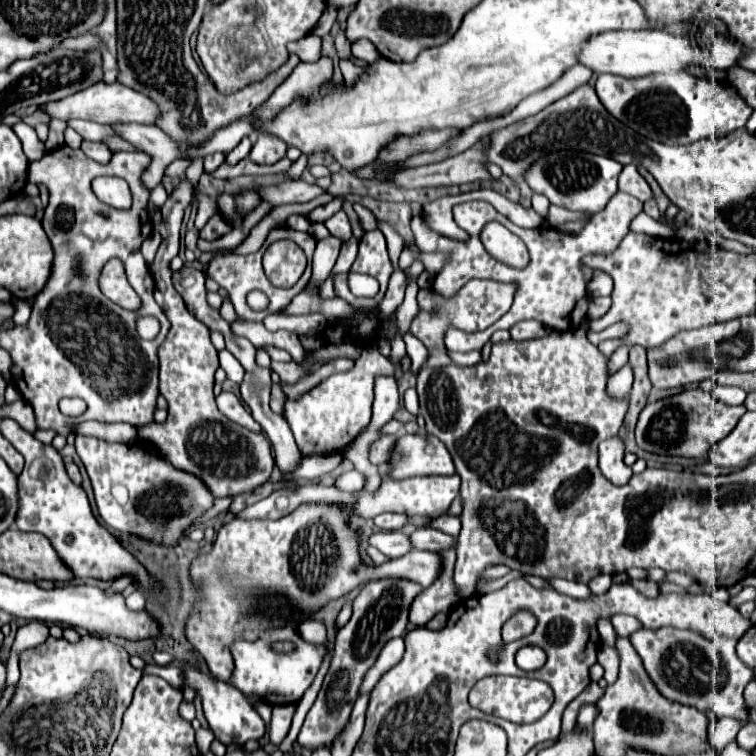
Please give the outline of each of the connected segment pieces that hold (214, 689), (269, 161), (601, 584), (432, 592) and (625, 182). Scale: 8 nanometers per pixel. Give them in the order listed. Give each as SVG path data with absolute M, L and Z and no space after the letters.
M184 667L184 677L186 677L186 685L194 687L196 693L202 697L202 705L204 705L204 715L208 719L208 725L214 733L214 737L218 741L222 741L224 745L244 745L250 739L262 739L266 733L266 725L262 721L262 717L256 713L254 705L232 685L222 683L212 679L210 675L204 675L200 671L196 671L194 667Z
M258 135L252 151L250 151L250 159L256 165L274 165L276 161L280 161L286 155L286 143L278 141L278 137L270 137L270 135Z
M596 575L592 581L588 581L588 587L592 593L602 595L604 591L608 591L612 585L612 575Z
M444 549L438 553L442 557L442 567L440 567L440 575L438 579L422 589L412 605L410 605L410 613L408 613L408 621L412 625L426 625L436 613L448 613L458 601L458 589L452 581L454 575L454 561L456 561L456 549Z
M626 165L620 173L620 181L618 181L618 189L624 193L630 193L632 197L644 201L652 199L652 191L648 187L648 183L644 181L644 177L638 173L636 165Z

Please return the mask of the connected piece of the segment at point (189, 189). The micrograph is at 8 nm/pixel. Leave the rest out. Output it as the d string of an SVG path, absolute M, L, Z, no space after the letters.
M182 177L182 181L174 187L168 201L164 203L162 221L156 225L156 231L162 235L162 243L156 251L154 261L150 263L150 269L156 281L156 301L170 321L168 337L158 351L160 393L168 401L168 419L164 425L140 427L138 437L156 443L162 457L168 459L172 467L198 477L214 497L228 497L252 493L256 487L262 487L270 479L274 457L266 435L248 431L246 427L230 421L218 411L212 393L214 373L218 369L218 355L210 341L210 331L186 309L182 297L172 287L170 261L178 255L180 225L184 209L192 201L192 195L194 185L186 177Z

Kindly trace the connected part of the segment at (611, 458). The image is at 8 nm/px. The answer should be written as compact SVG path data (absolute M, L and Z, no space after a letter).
M618 435L606 439L598 447L600 471L614 485L624 485L632 477L632 469L624 463L624 443Z

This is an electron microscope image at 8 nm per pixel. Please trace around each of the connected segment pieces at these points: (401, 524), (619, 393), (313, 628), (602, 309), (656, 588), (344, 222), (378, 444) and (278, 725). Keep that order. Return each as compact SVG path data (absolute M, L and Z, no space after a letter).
M382 513L374 519L374 523L382 531L398 531L398 529L404 529L408 525L408 517L402 513Z
M624 365L618 373L614 373L608 379L606 393L612 399L626 399L630 395L630 389L632 389L632 369L628 365Z
M318 621L302 623L302 625L298 625L298 633L306 643L312 643L312 645L324 645L326 643L324 623L318 623Z
M590 297L588 319L598 319L610 309L610 297Z
M628 579L632 587L636 587L646 597L658 597L660 595L660 584L662 582L648 581L648 579Z
M344 211L334 213L328 221L324 221L324 225L328 227L328 231L330 231L334 237L338 237L338 239L342 239L342 241L346 241L346 239L352 237L352 227L350 227L350 221L348 221L348 217L346 217Z
M392 435L392 437L380 437L378 441L374 441L374 443L370 445L370 449L368 449L368 459L370 459L370 463L374 463L374 465L378 465L378 467L384 465L384 463L388 463L390 449L392 449L394 441L396 441L396 435Z
M274 705L272 721L270 721L270 739L272 739L272 743L280 745L284 741L284 737L288 735L294 711L296 711L294 705Z

